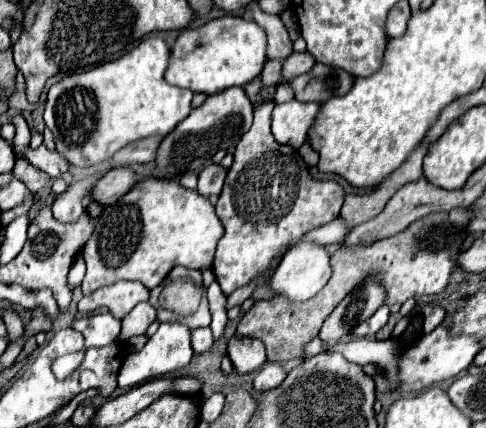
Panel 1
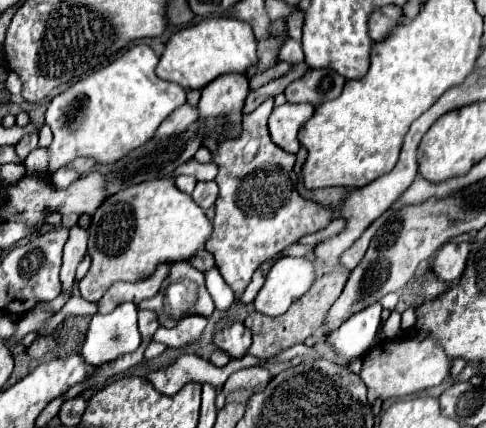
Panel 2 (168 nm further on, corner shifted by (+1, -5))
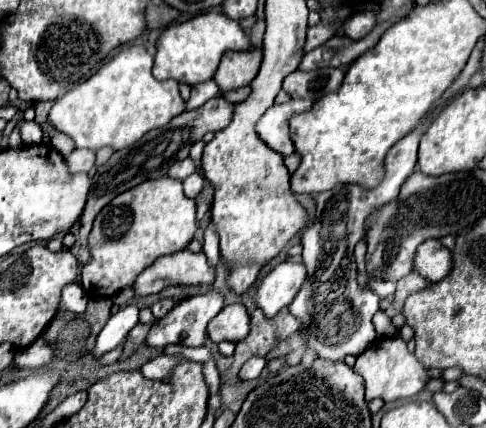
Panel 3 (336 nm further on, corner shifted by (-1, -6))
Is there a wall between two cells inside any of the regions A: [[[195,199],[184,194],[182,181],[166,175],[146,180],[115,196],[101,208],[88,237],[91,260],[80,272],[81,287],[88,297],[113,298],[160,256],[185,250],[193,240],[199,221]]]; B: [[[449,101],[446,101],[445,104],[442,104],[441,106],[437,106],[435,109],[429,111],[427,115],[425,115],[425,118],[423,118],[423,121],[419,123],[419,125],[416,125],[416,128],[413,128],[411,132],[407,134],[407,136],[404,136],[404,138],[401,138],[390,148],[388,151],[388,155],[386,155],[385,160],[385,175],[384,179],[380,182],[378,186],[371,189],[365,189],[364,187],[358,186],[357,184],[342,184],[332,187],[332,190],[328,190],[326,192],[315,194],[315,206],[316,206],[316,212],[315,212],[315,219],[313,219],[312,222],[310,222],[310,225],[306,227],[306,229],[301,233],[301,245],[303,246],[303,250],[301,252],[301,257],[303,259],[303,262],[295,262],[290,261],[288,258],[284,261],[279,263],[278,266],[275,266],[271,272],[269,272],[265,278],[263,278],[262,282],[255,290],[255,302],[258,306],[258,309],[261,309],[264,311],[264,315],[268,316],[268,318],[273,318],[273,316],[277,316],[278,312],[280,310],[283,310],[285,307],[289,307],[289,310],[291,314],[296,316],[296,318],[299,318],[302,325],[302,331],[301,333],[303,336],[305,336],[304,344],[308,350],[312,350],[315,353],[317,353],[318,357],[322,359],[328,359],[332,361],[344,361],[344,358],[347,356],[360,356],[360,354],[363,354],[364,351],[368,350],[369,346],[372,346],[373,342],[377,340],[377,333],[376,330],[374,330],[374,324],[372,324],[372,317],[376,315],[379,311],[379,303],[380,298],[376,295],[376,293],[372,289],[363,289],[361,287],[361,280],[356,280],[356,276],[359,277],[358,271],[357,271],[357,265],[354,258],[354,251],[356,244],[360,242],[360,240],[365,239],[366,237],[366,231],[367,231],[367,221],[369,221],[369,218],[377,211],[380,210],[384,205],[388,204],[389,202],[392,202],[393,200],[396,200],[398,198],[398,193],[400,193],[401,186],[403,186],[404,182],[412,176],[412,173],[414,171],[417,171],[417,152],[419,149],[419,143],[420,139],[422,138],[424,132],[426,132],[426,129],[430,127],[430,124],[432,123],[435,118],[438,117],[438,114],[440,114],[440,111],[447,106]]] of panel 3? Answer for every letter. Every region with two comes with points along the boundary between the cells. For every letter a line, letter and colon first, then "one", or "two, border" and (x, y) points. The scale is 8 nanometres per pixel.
A: one
B: two, border (302, 262), (306, 275), (296, 295), (288, 304), (289, 306)

